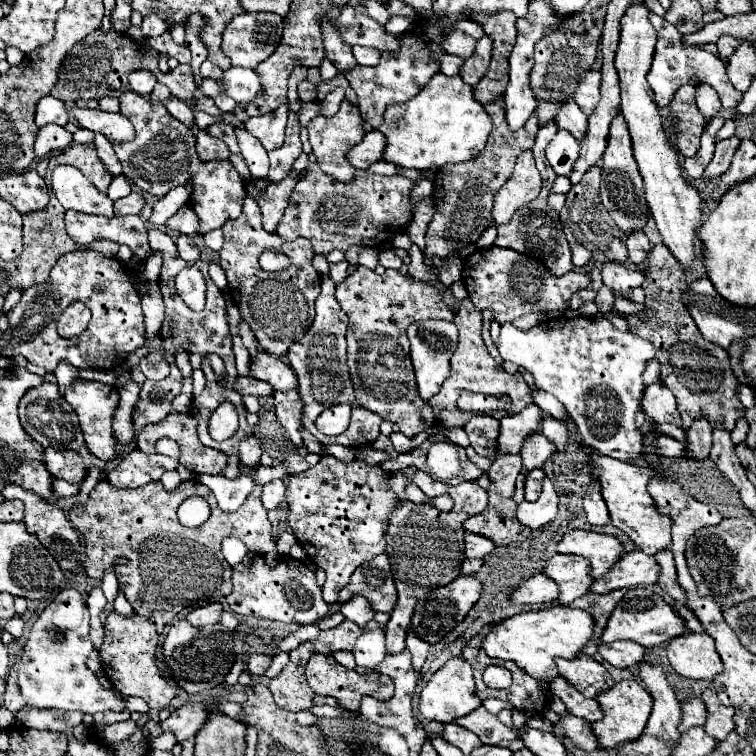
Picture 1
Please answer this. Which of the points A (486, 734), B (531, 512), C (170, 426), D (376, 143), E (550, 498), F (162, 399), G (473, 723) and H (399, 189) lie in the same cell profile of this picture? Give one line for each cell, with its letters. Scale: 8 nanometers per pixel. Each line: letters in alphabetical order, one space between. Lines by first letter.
A G
B E
C
D
F
H

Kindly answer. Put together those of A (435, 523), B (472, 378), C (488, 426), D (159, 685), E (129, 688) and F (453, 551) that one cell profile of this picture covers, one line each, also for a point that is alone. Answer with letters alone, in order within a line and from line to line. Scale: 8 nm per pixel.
A F
B
C
D E

